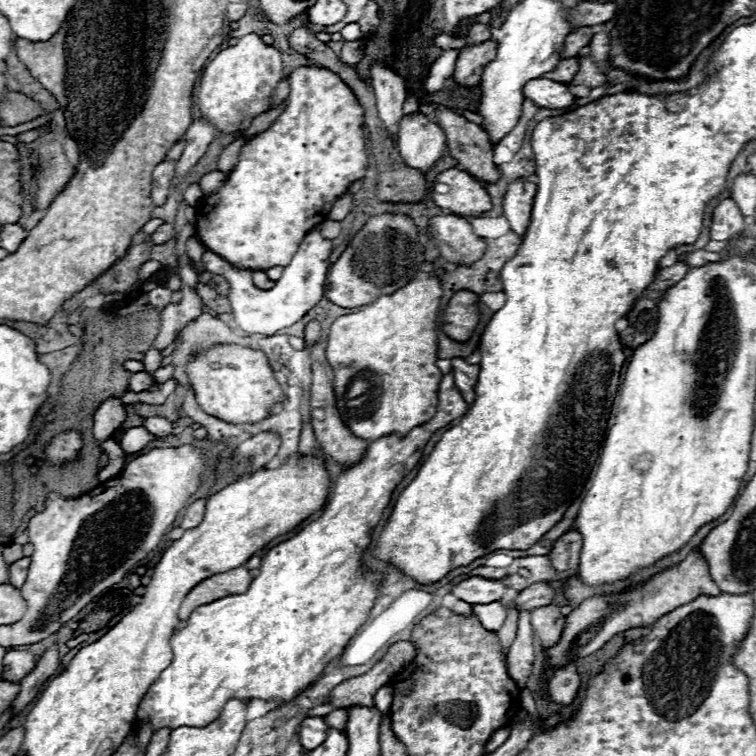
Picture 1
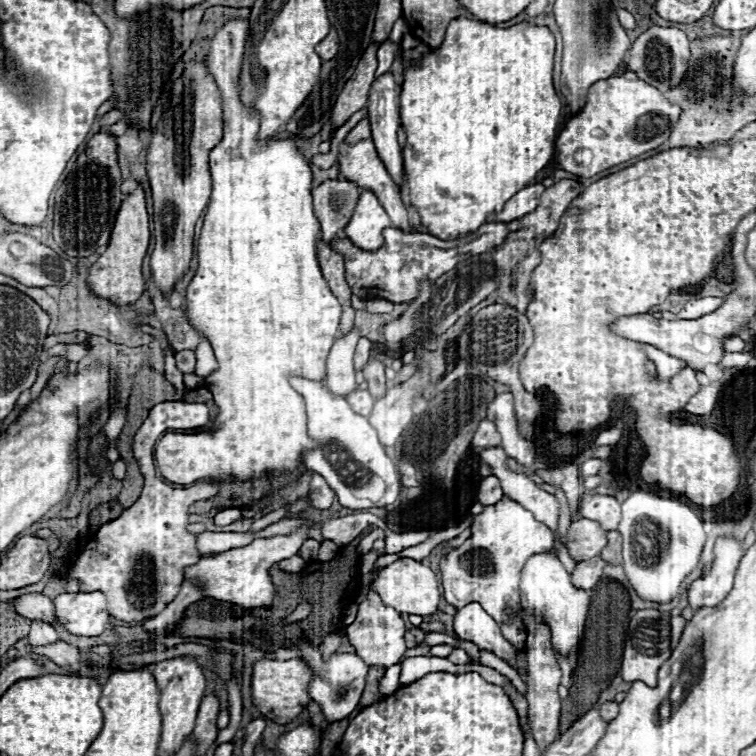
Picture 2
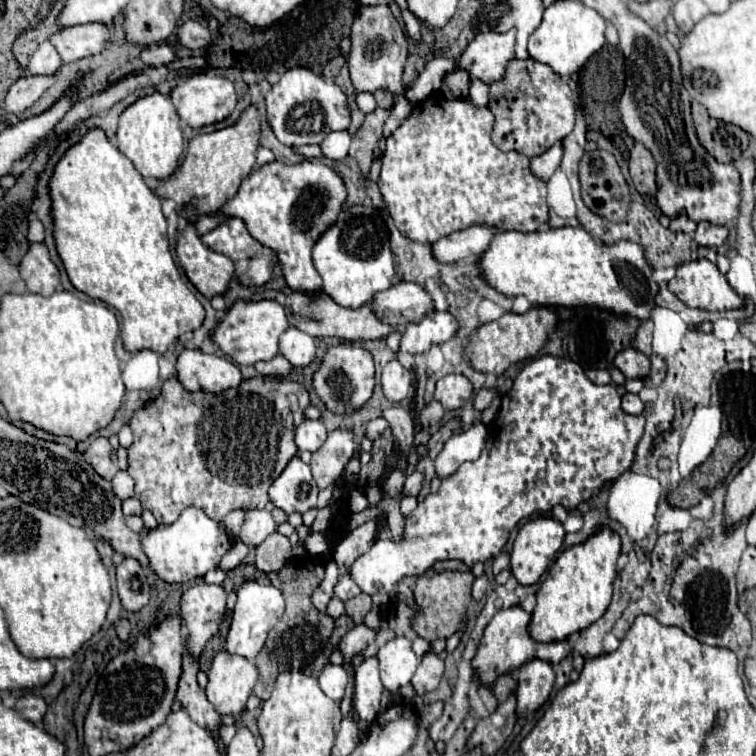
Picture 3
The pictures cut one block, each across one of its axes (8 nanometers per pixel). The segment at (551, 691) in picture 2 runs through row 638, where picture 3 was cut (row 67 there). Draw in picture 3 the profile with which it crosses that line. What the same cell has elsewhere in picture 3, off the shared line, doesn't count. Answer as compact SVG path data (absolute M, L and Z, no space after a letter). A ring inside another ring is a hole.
M528 58L512 60L502 80L490 86L490 110L496 116L492 138L500 150L518 150L532 158L564 140L574 128L572 90L548 66Z

